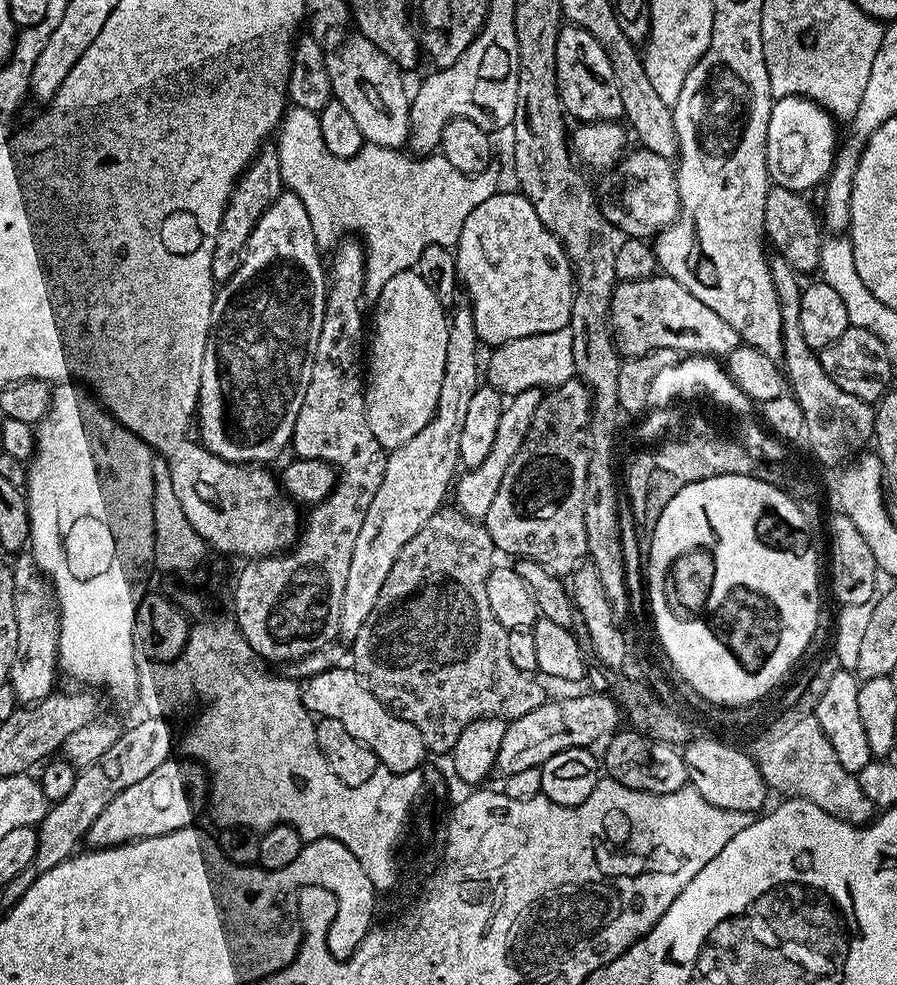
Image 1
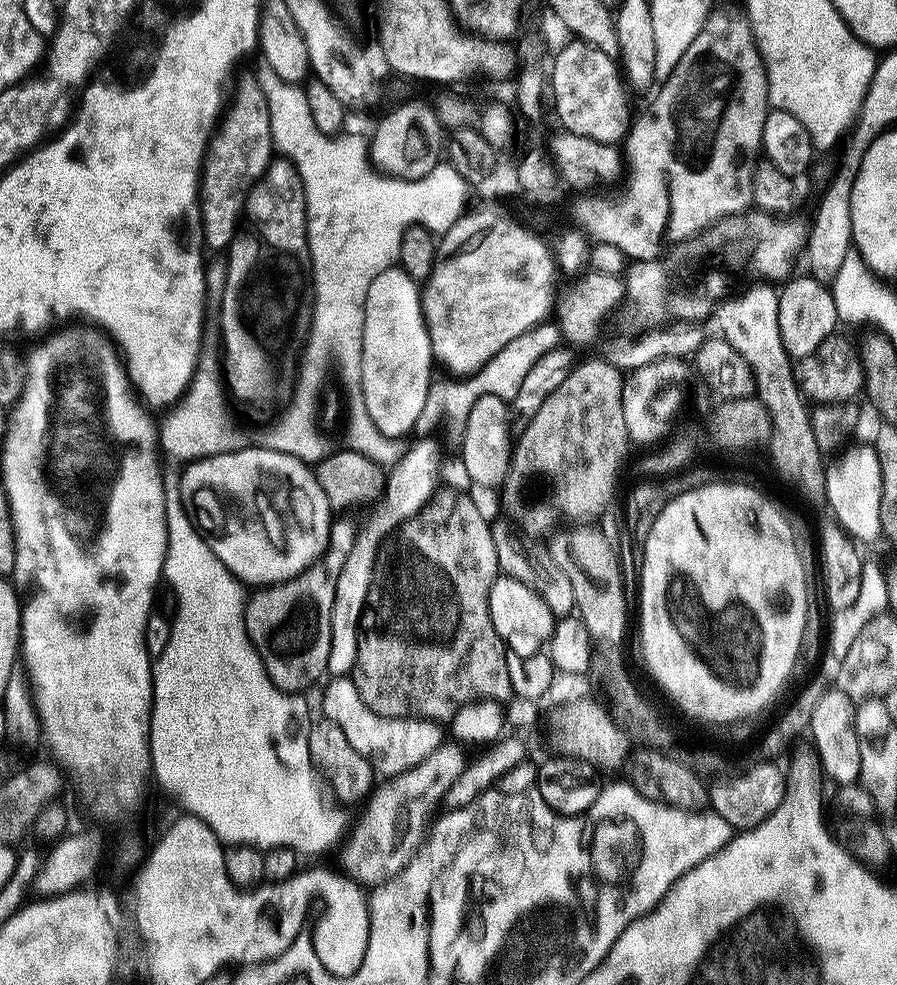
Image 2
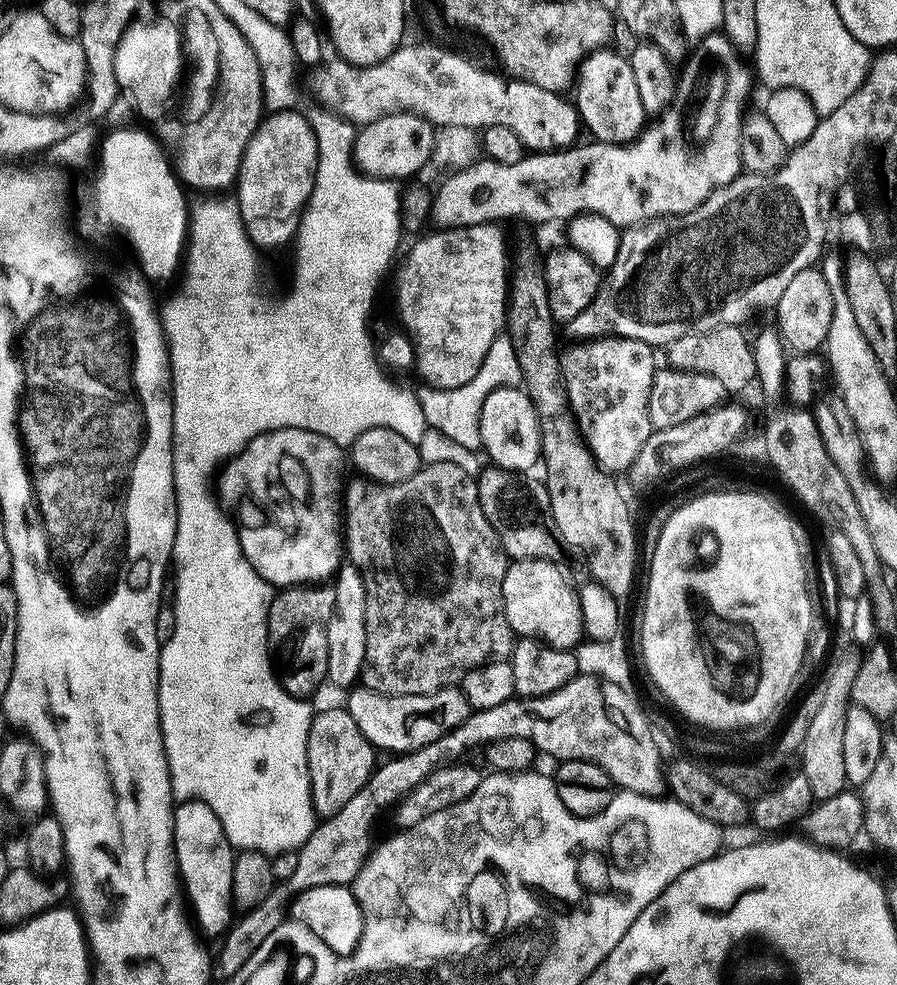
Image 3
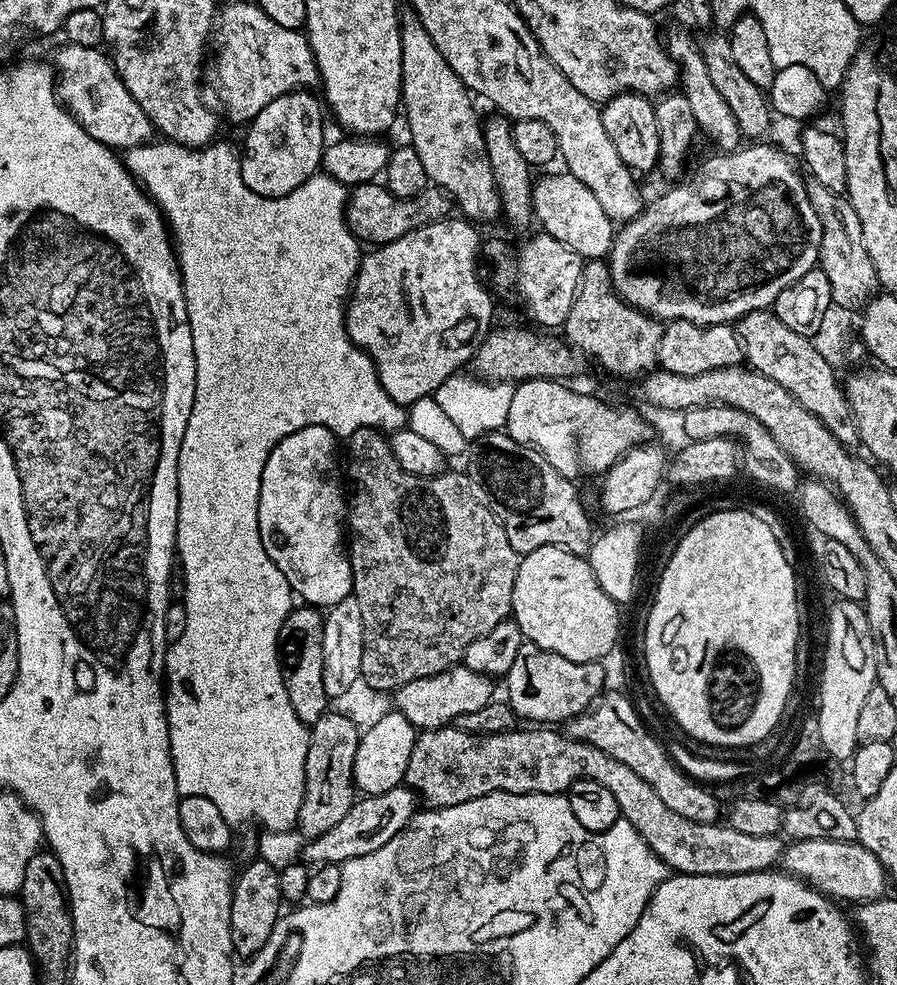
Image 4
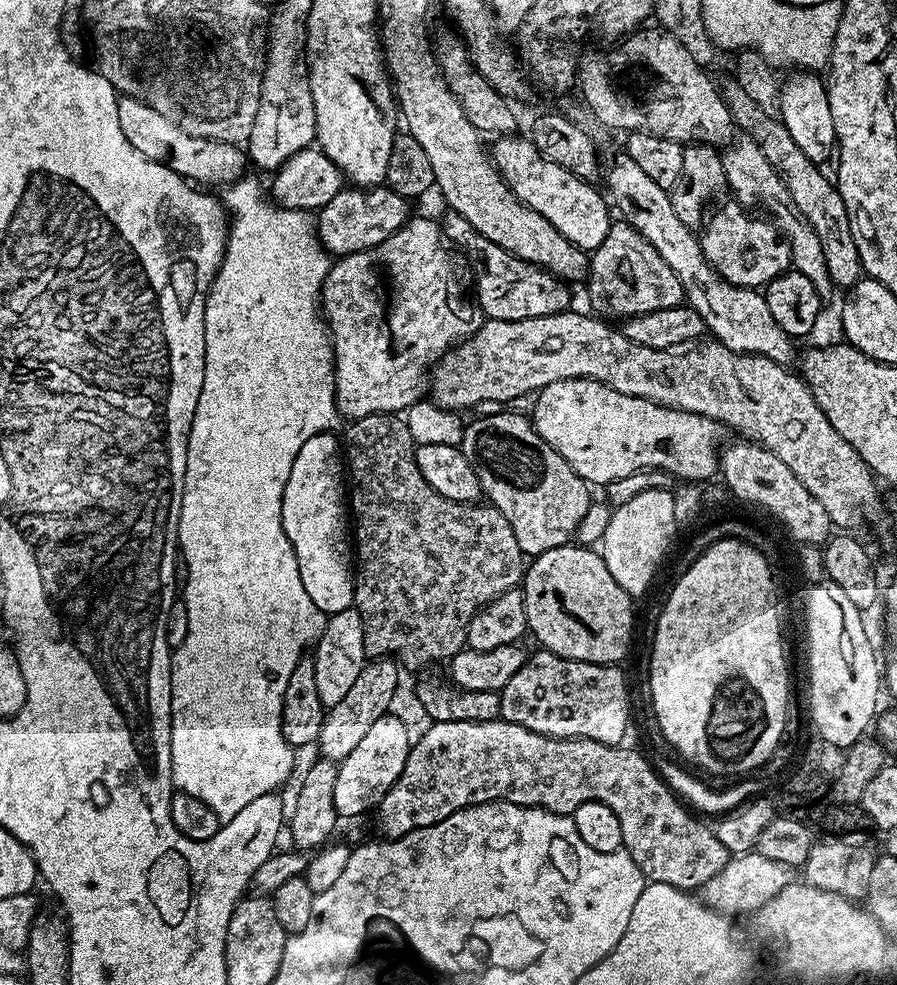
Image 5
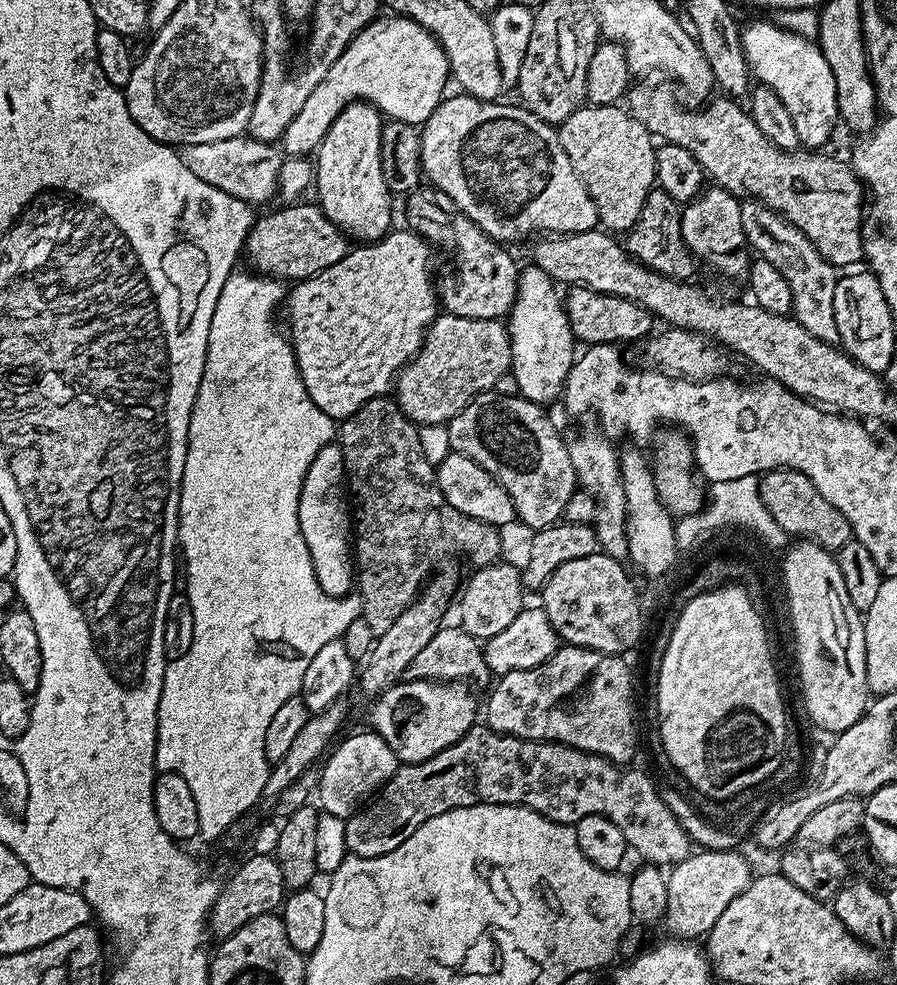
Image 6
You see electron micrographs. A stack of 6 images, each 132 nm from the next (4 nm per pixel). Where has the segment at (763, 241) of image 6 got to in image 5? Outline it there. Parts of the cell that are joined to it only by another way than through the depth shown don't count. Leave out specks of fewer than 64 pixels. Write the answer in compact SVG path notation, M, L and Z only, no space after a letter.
M740 134L723 149L722 159L724 173L728 179L728 188L736 195L733 196L735 203L748 210L765 208L769 212L765 213L771 217L790 246L791 267L797 272L806 274L806 278L810 278L810 282L814 284L821 298L827 297L827 292L833 291L834 285L826 270L826 260L822 258L822 246L818 243L818 236L792 207L788 188L784 185L783 178L774 170L774 166L770 166L770 162L766 162L766 154L762 154L762 150L758 150L758 146L749 136Z

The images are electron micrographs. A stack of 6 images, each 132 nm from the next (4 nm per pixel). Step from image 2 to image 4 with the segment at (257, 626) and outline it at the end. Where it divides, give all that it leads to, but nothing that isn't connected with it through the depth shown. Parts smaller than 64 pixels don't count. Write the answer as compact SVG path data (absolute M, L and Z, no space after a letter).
M312 606L293 607L286 622L282 622L280 639L286 698L290 698L290 706L294 706L294 714L298 714L303 724L311 726L314 722L318 722L318 718L322 718L330 708L326 686L322 686L324 616Z

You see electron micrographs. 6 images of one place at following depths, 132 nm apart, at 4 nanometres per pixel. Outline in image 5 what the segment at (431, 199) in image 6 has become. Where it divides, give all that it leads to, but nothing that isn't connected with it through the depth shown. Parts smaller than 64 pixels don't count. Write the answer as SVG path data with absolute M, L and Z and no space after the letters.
M451 210L445 211L444 220L442 219L442 232L449 241L452 240L456 244L464 244L464 248L468 251L468 256L472 259L472 268L476 271L476 300L480 303L479 311L490 320L521 320L522 318L538 318L546 314L554 314L555 312L567 312L572 300L572 292L567 283L561 280L559 276L548 272L544 268L538 267L537 264L526 262L517 256L511 256L506 250L502 250L502 246L494 246L494 242L482 239L481 236L470 226L470 222L466 222L466 218L462 218L456 212Z

